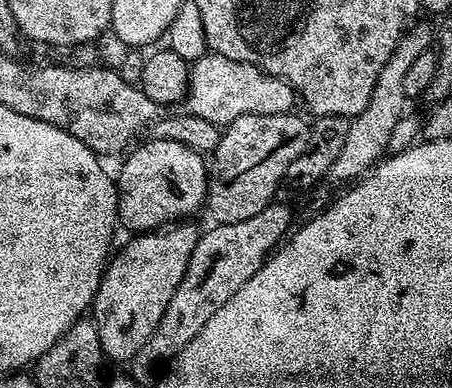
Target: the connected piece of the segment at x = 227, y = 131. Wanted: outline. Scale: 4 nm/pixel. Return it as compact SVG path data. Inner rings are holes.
M295 112L242 115L242 119L234 119L221 132L218 147L210 157L206 198L206 213L208 209L215 224L242 223L242 219L251 219L273 204L286 167L306 151L310 125L296 116Z

